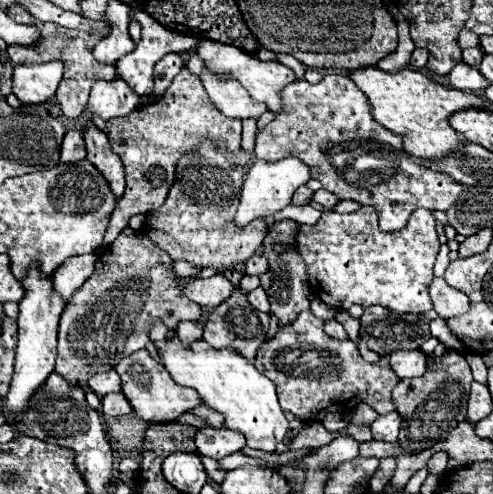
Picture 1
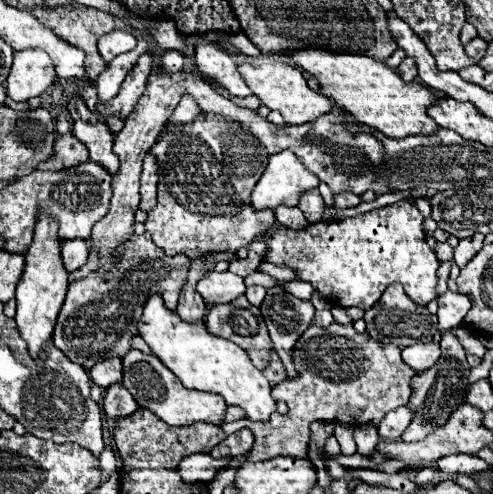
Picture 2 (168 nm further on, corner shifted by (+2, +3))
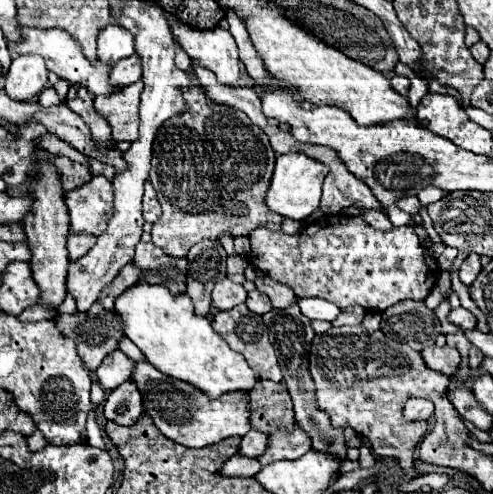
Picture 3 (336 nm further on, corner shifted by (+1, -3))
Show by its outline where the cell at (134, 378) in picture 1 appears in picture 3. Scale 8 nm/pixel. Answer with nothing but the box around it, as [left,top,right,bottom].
[133,360,251,448]

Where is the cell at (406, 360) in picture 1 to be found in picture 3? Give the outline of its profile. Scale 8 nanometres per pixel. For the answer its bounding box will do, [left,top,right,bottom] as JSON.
[421,346,461,374]

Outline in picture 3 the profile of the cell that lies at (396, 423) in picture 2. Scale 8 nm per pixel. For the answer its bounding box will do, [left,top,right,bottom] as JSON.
[403,398,433,422]

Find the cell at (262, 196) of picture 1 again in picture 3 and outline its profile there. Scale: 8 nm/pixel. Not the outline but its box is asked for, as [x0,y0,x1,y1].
[265,152,329,220]

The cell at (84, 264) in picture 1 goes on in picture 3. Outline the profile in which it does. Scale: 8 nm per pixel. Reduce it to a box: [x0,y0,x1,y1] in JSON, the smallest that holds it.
[67,234,95,262]

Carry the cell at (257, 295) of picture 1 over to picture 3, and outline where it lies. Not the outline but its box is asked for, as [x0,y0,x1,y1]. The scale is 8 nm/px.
[245,290,271,314]

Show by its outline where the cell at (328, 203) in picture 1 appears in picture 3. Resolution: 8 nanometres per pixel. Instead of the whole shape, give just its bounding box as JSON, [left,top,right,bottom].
[361,210,393,230]

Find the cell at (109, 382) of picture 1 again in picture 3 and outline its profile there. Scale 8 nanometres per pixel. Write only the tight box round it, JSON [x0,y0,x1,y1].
[95,350,135,392]

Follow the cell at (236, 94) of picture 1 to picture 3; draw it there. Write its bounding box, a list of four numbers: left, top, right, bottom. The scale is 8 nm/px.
[173,24,241,86]

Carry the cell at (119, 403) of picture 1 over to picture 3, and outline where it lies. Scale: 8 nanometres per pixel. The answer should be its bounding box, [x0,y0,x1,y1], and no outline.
[103,380,143,426]

